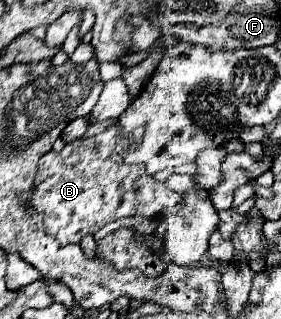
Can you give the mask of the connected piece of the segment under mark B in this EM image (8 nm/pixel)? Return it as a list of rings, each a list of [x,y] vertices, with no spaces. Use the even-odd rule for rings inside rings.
[[[110,127],[94,137],[76,139],[76,141],[68,143],[60,153],[50,151],[38,161],[38,173],[36,173],[36,185],[34,185],[36,191],[32,197],[32,207],[34,207],[34,211],[44,215],[46,233],[54,235],[60,245],[80,243],[80,239],[84,235],[94,235],[100,227],[104,227],[106,223],[116,221],[120,217],[132,217],[132,215],[156,217],[158,213],[164,213],[180,203],[180,195],[170,191],[164,183],[154,181],[146,173],[144,165],[128,167],[122,161],[122,155],[114,153],[116,139],[118,139],[118,127]]]

